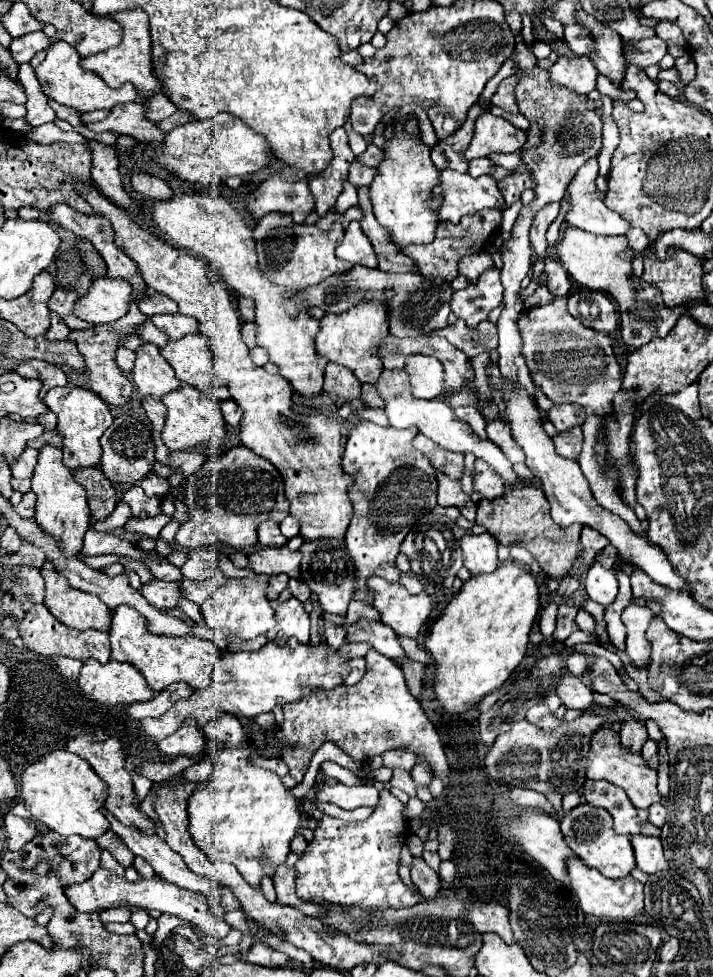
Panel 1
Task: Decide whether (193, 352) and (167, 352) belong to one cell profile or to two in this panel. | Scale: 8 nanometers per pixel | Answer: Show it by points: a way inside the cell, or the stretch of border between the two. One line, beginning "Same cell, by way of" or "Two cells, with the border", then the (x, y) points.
Same cell, by way of (180, 355)

